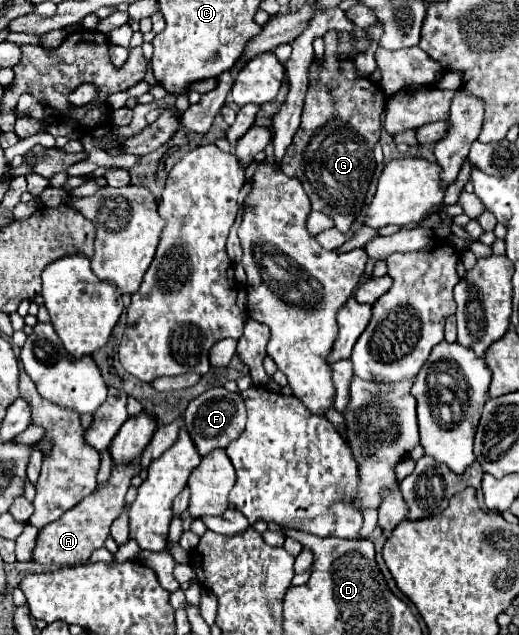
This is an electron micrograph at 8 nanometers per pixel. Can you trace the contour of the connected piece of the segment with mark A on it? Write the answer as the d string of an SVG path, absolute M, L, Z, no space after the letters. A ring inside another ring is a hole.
M138 463L116 465L112 469L110 479L104 485L98 485L98 489L92 495L88 495L82 503L74 505L60 519L56 519L54 523L40 529L40 533L36 537L34 551L32 551L32 559L38 561L38 563L44 563L44 565L56 565L56 563L78 565L78 563L86 563L90 559L92 551L104 545L104 541L110 533L112 521L118 517L120 509L124 507L124 495L130 487L130 479L132 479L132 475L138 473L138 469L140 469Z

